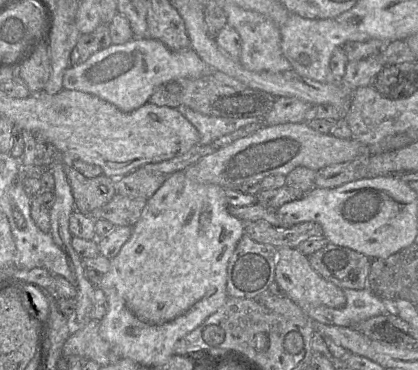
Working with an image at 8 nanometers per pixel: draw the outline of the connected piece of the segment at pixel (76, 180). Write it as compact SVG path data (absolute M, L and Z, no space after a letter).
M69 162L65 163L65 172L72 189L75 208L90 216L90 212L108 203L116 194L114 180L104 174L87 178Z

